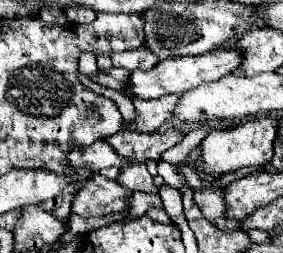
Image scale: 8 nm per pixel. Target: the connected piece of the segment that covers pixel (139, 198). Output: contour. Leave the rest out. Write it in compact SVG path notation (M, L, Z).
M135 192L131 198L131 210L129 218L139 218L145 214L149 208L163 208L163 200L159 194L145 194L145 192Z

